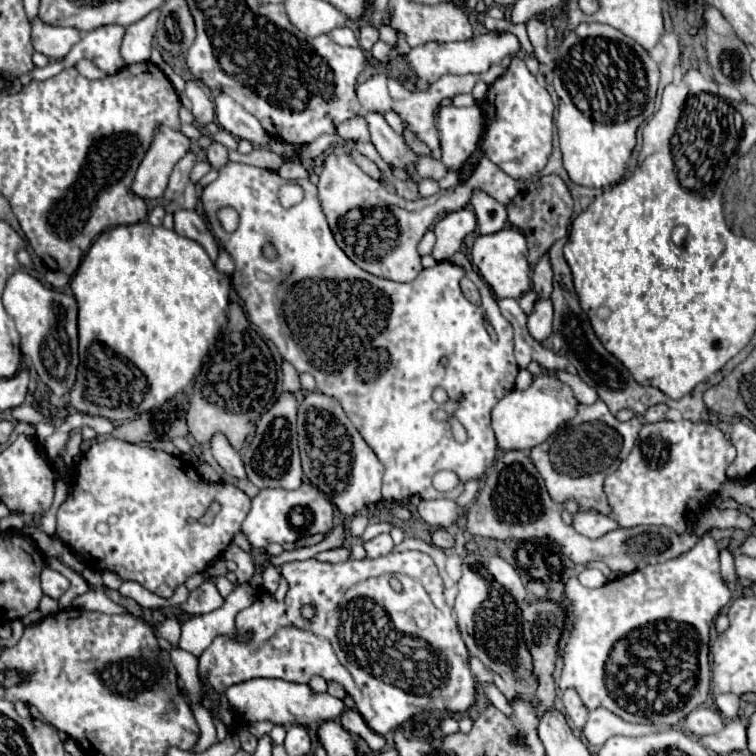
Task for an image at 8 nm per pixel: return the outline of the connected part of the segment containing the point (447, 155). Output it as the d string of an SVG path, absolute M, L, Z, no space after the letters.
M445 106L439 112L439 134L441 134L441 160L449 170L459 170L461 164L477 148L483 132L483 118L479 106L459 108Z

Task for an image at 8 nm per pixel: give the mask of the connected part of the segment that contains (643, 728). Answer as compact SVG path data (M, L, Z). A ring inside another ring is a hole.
M595 708L589 714L589 720L583 728L583 734L587 740L595 746L603 746L611 736L645 736L651 732L659 732L663 726L659 724L633 724L617 714L605 710L605 708Z

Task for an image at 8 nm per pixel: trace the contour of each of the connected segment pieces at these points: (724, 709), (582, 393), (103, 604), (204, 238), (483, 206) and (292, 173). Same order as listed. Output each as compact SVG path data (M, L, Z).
M719 694L715 698L715 704L717 704L717 708L721 710L723 716L735 718L737 710L739 710L739 696L737 694Z
M559 370L559 372L557 372L557 376L559 376L565 384L569 384L569 386L573 388L573 392L575 392L575 396L579 398L579 402L581 402L581 404L593 404L593 402L597 402L597 400L599 400L597 390L595 390L595 388L591 388L591 386L587 386L579 376L571 376L571 374L569 374L569 372L565 372L565 370Z
M87 568L83 572L83 578L89 582L89 592L77 596L73 600L73 606L83 608L83 610L93 610L93 612L103 612L103 614L119 614L119 612L125 612L123 606L115 604L107 596L107 592L103 588L103 582L101 582L101 574L97 570Z
M177 210L173 214L173 218L175 218L175 232L179 236L199 242L205 248L205 252L209 254L209 258L217 260L219 246L217 246L213 234L209 232L207 224L203 222L203 218L195 210Z
M473 190L471 206L477 216L481 234L495 234L507 226L507 210L501 202L483 190Z
M285 162L281 164L281 168L277 170L279 176L283 176L285 180L297 180L297 178L307 178L307 170L299 164L299 162Z

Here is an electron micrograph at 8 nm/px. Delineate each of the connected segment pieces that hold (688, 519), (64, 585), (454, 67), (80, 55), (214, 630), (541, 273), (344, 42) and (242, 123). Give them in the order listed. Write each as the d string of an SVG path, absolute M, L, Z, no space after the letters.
M685 418L655 424L645 422L631 454L605 478L603 488L611 506L609 518L621 528L663 524L675 528L675 532L685 532L727 480L725 470L731 460L735 460L733 444L709 422L691 422Z
M45 568L41 572L41 586L47 596L51 596L53 600L59 600L63 596L63 592L69 588L69 580L63 574L59 574L51 568Z
M489 32L489 34L473 36L469 40L463 40L463 42L427 42L423 46L413 48L407 54L407 62L411 64L411 68L417 76L417 80L415 80L417 90L429 90L429 86L445 74L481 74L481 72L487 72L491 64L501 62L505 56L513 56L515 52L519 52L519 48L521 48L519 40L513 34L505 32L499 36L495 32Z
M103 26L91 32L83 32L79 44L75 44L75 48L65 56L63 64L75 66L79 60L89 60L105 74L119 72L125 66L119 54L123 32L123 26Z
M239 584L227 596L225 604L219 610L201 616L191 616L187 622L183 622L177 646L199 658L215 636L235 632L235 616L241 610L241 604L251 604L255 598L257 598L255 588L251 588L249 584Z
M543 256L539 264L533 268L533 290L537 292L537 300L547 300L551 296L551 290L553 290L551 280L553 280L551 264L547 256Z
M337 28L337 30L331 32L329 36L331 36L331 40L335 40L335 42L341 44L341 46L359 46L357 36L355 36L349 28Z
M219 92L215 96L215 114L219 126L231 132L235 138L249 140L253 146L269 146L269 136L259 120L249 114L241 104L237 104L229 94Z

